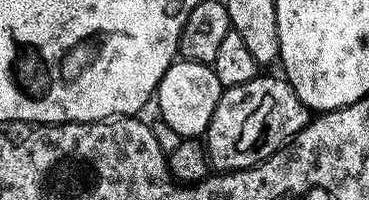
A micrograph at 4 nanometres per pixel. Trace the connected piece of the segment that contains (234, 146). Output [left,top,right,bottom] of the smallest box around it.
[202,74,308,172]

